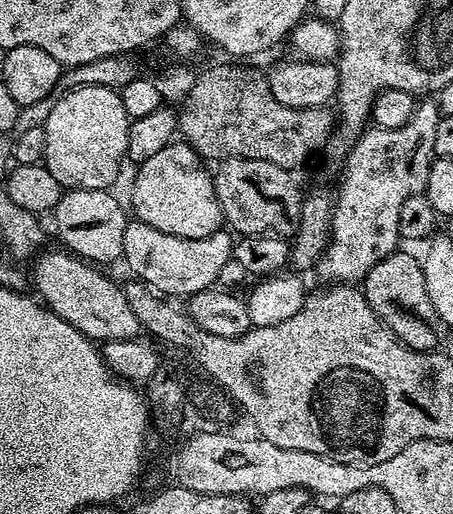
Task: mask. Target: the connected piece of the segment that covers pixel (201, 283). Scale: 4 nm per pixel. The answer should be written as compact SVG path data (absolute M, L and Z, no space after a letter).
M132 220L126 228L126 236L122 236L122 262L128 265L132 273L129 275L133 279L144 282L155 293L184 300L217 285L218 272L222 272L226 260L233 258L233 245L233 235L224 228L214 231L210 236L183 238L158 232L158 228L150 228L145 222Z

